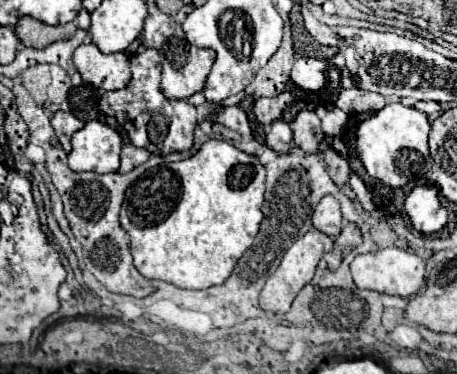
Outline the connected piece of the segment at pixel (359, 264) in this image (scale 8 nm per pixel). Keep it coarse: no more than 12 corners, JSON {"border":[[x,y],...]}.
{"border":[[399,247],[357,255],[359,289],[403,299],[425,281],[425,261]]}

